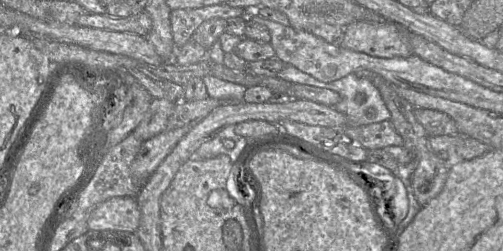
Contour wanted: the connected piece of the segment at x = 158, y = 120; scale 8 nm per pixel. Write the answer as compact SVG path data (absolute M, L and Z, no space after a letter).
M153 98L144 118L132 132L142 142L167 130L169 117L175 103L167 99Z

